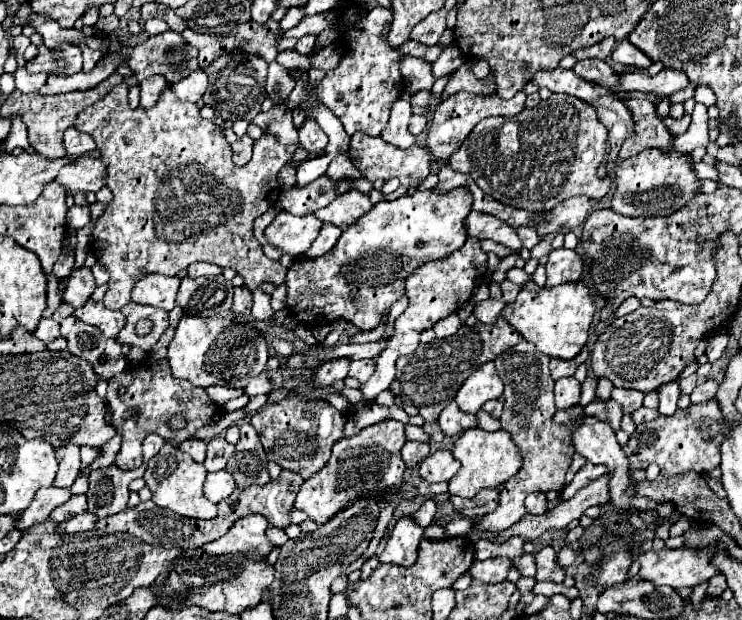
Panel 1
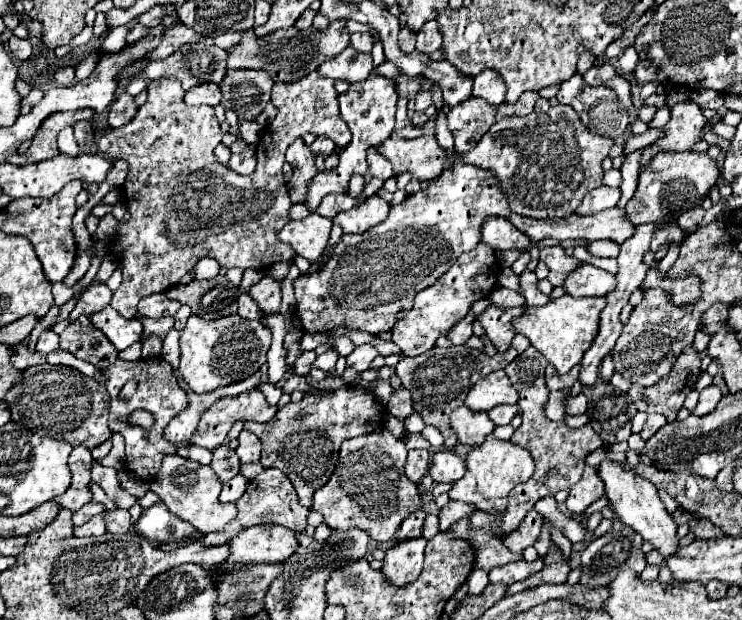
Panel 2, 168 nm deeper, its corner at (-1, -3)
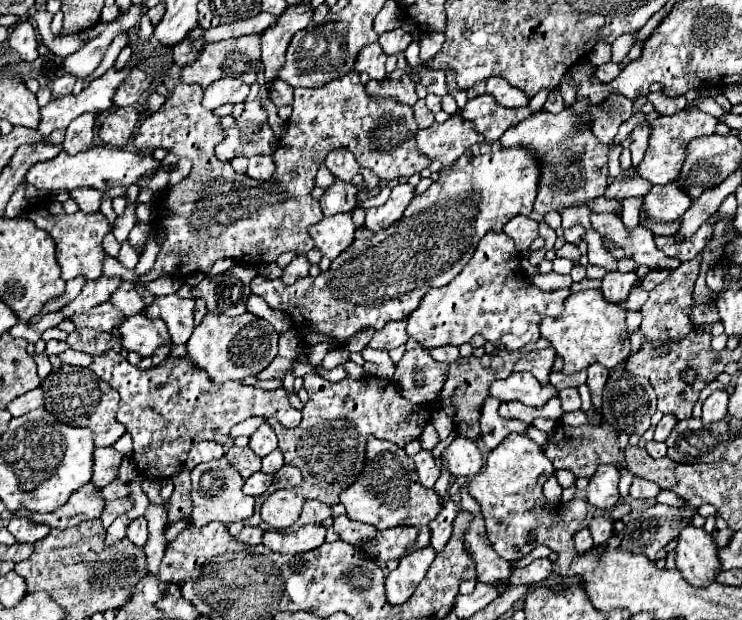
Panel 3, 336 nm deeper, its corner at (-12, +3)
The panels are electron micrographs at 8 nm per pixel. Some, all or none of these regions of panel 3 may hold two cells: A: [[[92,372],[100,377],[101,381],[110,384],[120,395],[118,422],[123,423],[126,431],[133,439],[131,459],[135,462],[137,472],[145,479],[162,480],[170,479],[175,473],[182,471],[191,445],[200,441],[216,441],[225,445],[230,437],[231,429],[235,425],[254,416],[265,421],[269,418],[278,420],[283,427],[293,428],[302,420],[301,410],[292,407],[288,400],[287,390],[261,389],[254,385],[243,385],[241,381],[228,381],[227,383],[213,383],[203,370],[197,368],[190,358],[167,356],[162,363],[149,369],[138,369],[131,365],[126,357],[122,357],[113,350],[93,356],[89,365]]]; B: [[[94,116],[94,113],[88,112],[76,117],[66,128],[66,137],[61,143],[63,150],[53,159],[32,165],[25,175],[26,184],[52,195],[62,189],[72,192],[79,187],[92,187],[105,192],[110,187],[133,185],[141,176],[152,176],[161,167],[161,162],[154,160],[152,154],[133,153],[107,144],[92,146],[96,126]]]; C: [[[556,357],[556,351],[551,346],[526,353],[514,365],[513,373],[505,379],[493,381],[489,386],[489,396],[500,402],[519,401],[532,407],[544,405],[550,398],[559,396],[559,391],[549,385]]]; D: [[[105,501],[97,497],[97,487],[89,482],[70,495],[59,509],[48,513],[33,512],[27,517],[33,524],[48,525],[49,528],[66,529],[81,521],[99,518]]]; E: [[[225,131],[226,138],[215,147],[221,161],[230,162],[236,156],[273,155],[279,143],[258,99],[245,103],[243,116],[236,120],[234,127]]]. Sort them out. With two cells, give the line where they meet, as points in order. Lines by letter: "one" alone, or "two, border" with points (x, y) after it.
A: one
B: two, border (92, 146), (74, 154), (63, 150)
C: two, border (513, 371), (528, 371), (540, 384), (548, 384)
D: one
E: one

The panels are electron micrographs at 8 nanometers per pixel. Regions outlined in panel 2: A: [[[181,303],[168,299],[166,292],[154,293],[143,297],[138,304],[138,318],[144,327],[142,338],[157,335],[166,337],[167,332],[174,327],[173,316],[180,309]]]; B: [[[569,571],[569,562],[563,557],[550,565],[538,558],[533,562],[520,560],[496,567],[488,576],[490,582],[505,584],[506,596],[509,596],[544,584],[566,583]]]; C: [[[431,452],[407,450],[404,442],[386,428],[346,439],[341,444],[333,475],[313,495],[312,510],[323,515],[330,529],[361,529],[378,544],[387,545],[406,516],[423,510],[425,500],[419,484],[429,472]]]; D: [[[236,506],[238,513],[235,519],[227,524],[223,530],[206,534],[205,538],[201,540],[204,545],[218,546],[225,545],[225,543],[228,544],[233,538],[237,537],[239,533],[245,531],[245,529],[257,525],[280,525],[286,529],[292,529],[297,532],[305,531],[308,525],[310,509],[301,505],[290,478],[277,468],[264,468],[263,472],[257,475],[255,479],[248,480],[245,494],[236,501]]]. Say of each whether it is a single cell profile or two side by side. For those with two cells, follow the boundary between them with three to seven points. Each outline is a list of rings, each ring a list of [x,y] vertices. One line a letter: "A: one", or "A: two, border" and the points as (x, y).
A: two, border (172, 316), (161, 318), (138, 317)
B: two, border (544, 564), (533, 574), (522, 580), (516, 580), (507, 586)
C: two, border (408, 450), (403, 471), (412, 482), (418, 485)
D: one

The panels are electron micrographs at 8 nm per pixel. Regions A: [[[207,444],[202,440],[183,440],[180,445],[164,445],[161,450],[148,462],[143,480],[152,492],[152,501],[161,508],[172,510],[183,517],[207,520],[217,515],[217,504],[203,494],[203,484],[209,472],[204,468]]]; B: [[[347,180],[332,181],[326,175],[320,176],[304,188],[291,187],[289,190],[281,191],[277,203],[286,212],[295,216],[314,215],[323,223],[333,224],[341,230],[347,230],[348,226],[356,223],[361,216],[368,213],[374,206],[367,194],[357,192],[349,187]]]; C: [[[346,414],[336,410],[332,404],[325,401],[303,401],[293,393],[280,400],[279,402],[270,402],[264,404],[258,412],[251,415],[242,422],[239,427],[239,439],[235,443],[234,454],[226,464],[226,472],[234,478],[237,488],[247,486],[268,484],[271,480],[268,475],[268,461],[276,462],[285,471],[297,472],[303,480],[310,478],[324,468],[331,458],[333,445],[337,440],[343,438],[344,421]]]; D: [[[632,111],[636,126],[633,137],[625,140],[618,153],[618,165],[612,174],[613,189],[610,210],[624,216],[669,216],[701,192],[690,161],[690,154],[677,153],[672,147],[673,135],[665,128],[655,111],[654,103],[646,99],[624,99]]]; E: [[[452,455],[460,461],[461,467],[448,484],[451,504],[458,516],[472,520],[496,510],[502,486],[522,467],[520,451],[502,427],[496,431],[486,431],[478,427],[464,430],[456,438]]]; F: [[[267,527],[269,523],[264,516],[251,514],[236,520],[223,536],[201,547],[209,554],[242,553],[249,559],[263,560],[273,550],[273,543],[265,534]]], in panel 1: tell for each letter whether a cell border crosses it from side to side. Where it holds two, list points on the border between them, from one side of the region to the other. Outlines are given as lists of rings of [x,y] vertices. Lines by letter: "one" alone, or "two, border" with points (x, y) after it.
A: two, border (176, 446), (185, 453), (188, 453), (196, 461), (202, 463)
B: two, border (350, 189), (339, 193), (314, 214)
C: two, border (248, 419), (248, 422), (259, 435), (261, 446), (268, 460)
D: two, border (675, 152), (665, 152), (654, 147), (647, 147), (619, 162)
E: two, border (501, 486), (483, 488), (466, 498), (459, 496), (451, 497)
F: one

